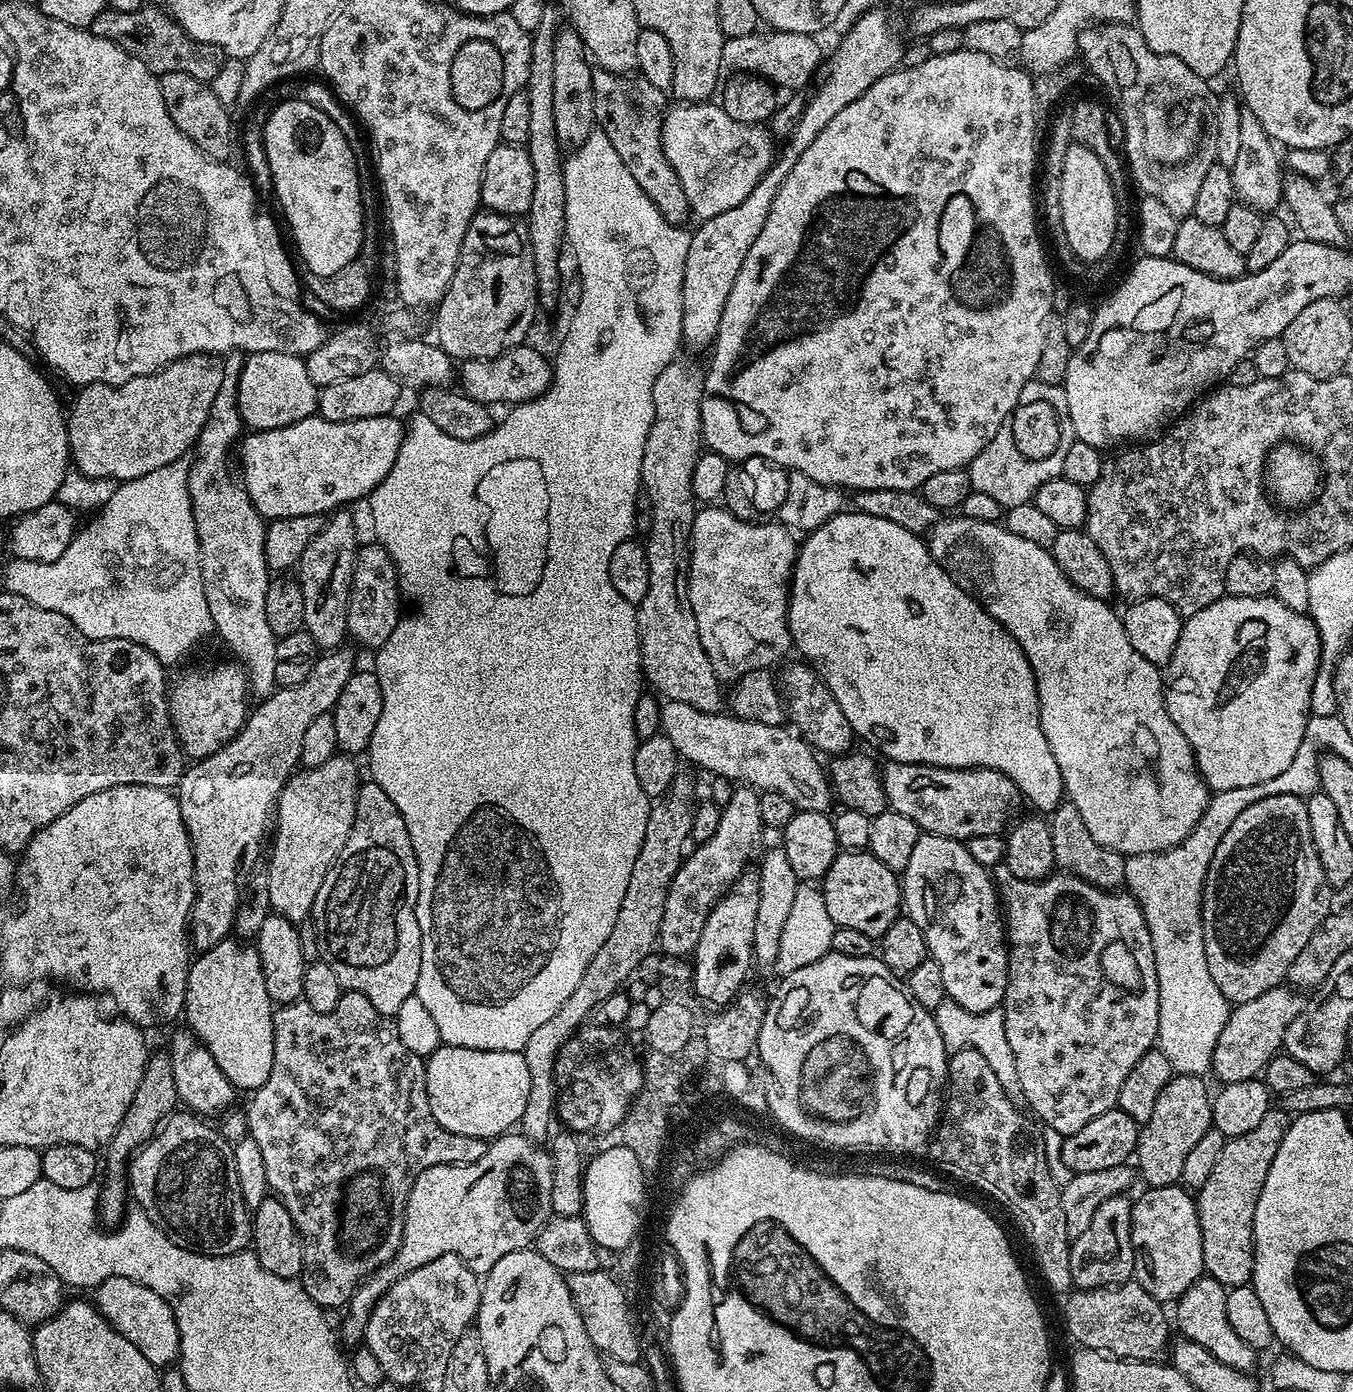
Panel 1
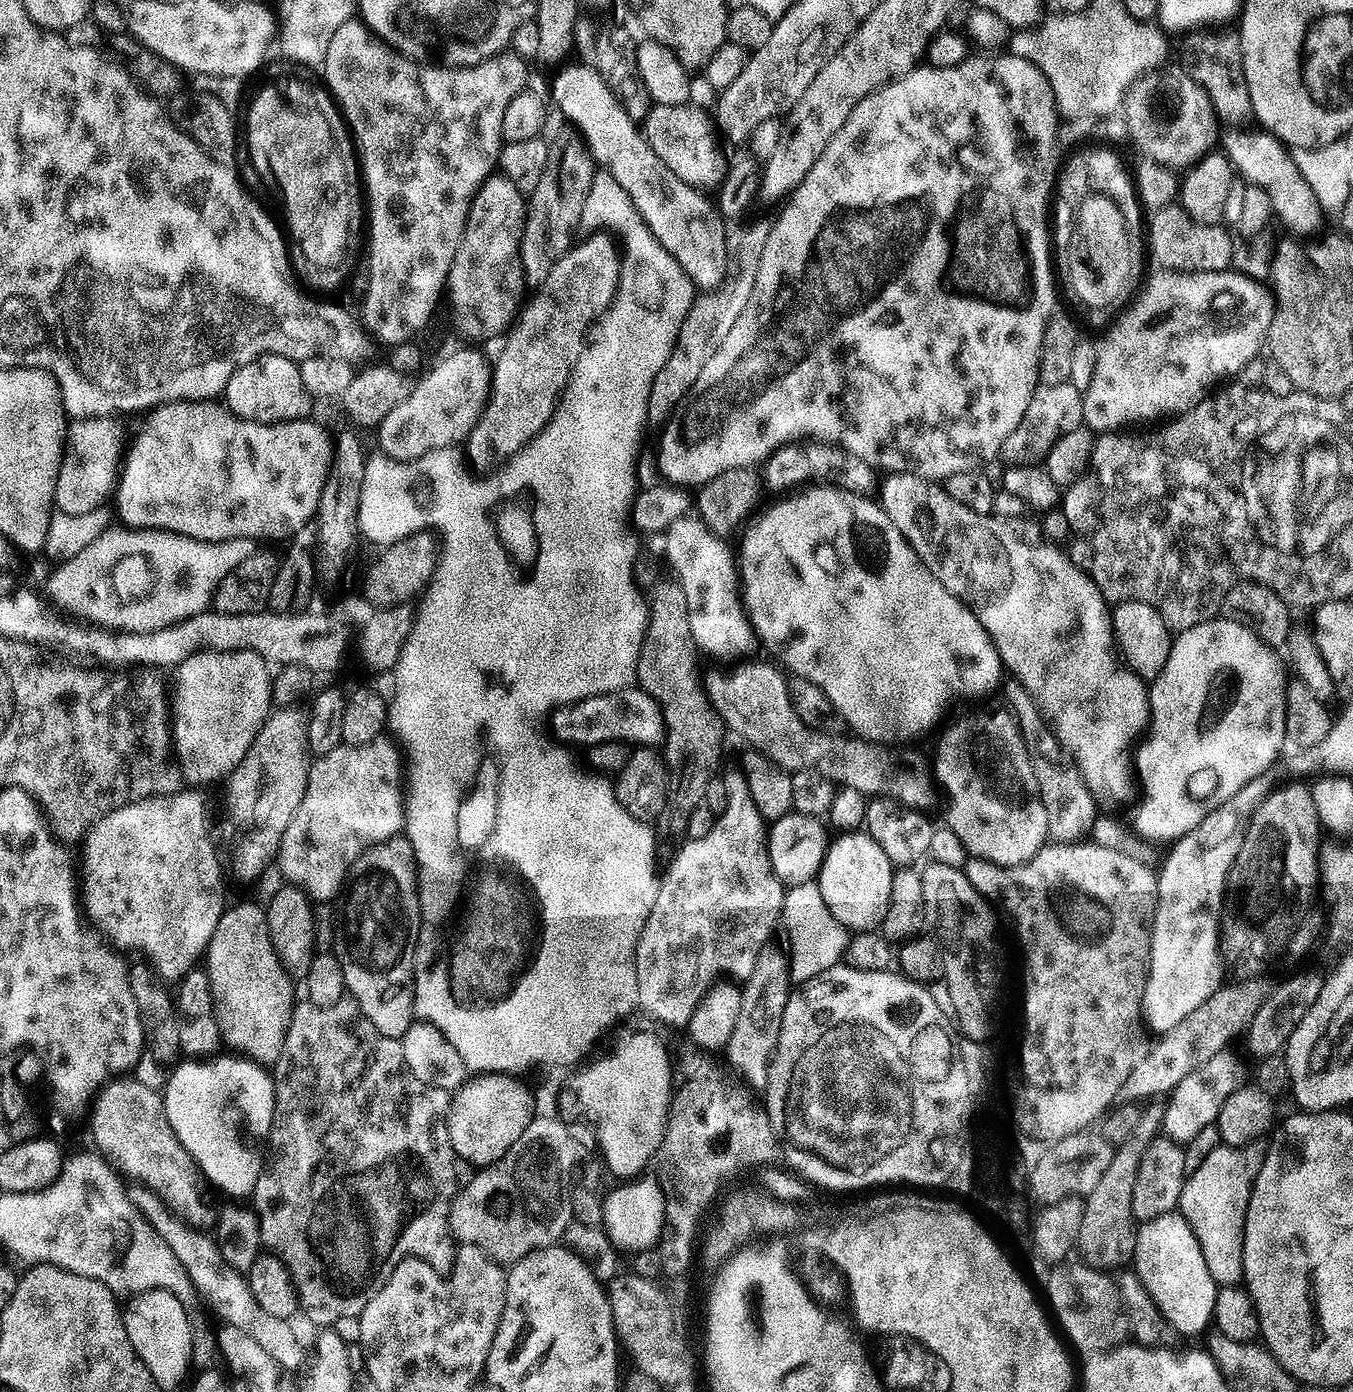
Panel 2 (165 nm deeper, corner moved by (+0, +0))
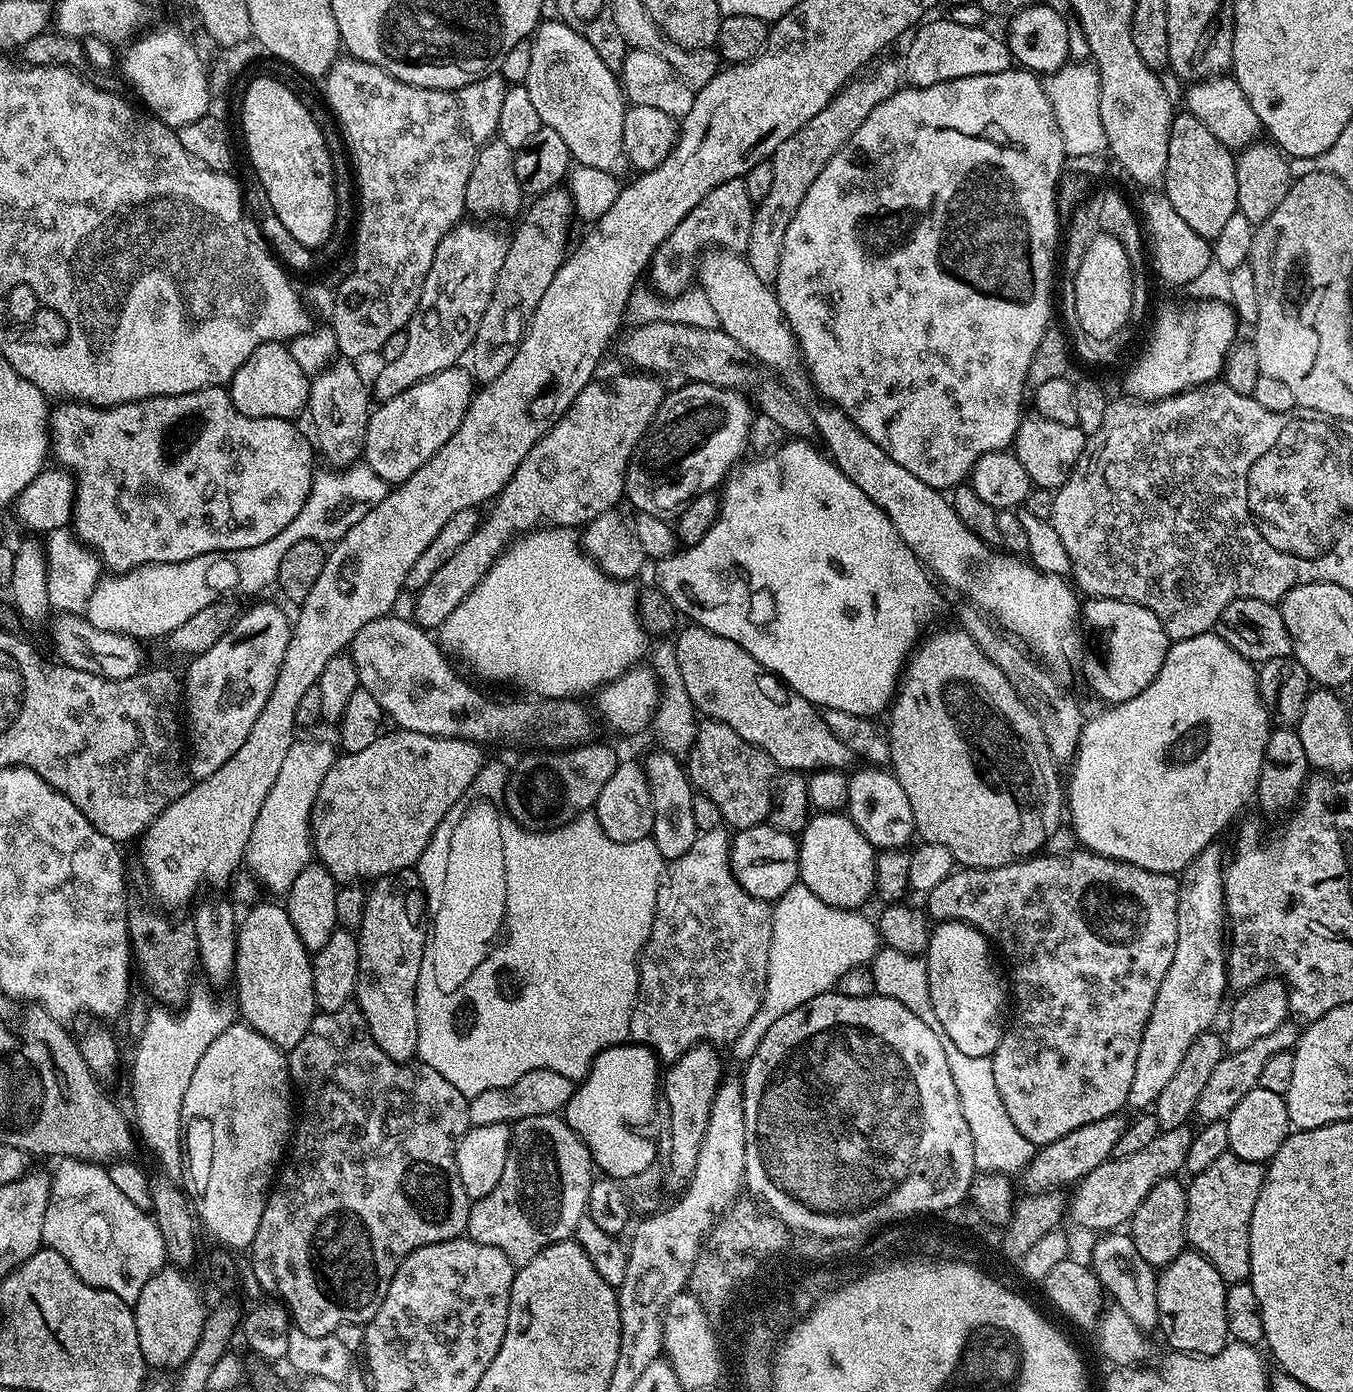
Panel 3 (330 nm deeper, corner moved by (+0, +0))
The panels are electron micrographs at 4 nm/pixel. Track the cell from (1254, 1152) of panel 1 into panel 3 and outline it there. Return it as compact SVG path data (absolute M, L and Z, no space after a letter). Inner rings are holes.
M1234 1155L1217 1158L1206 1170L1195 1173L1191 1177L1192 1184L1187 1185L1188 1209L1186 1210L1186 1240L1195 1251L1200 1252L1218 1270L1225 1285L1242 1284L1250 1277L1250 1218L1254 1214L1254 1202L1258 1202L1258 1194L1264 1185L1264 1164L1246 1162Z

